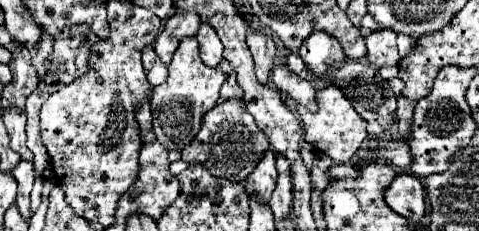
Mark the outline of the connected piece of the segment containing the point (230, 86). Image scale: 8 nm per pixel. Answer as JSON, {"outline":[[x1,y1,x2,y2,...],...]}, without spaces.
{"outline":[[224,60,224,62,218,66,218,70,226,74,226,82,222,84,222,98,242,98,242,88,238,86,236,74,234,74,234,70,230,68,230,64]]}

